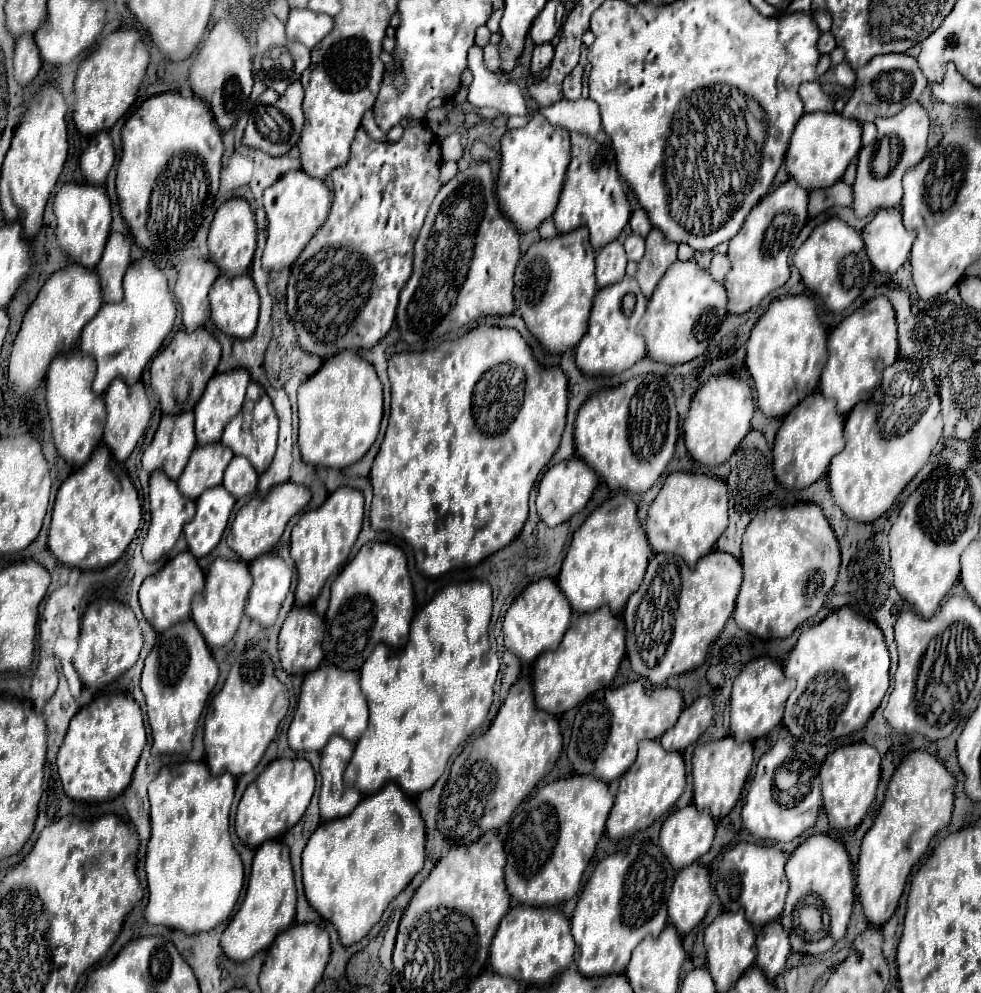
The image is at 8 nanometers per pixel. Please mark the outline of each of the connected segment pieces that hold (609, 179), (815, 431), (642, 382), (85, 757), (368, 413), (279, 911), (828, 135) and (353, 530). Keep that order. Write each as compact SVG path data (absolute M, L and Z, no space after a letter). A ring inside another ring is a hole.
M570 134L570 142L572 142L570 166L566 170L566 180L560 192L560 202L552 218L560 234L572 232L574 228L580 228L580 226L588 226L590 244L596 250L600 250L608 242L616 240L618 234L628 224L630 204L624 192L624 186L620 182L614 158L608 152L602 156L602 146L586 140L580 134Z
M812 392L810 396L806 396L806 400L802 400L796 408L792 408L790 414L782 420L782 426L776 434L774 474L776 474L778 482L784 484L788 490L800 490L800 488L808 488L810 484L814 484L828 470L832 456L836 456L844 448L844 434L842 432L844 432L844 418L836 412L834 402L826 400L820 392Z
M656 374L632 376L628 382L588 396L574 424L576 454L610 486L632 494L646 492L666 470L678 440L678 414L670 386Z
M112 692L92 700L70 720L70 728L58 752L56 764L66 796L82 802L114 800L130 784L144 744L146 730L142 710L130 694Z
M356 350L338 352L298 388L298 446L302 460L314 466L346 468L374 444L382 420L382 384L374 366Z
M268 840L256 850L244 902L222 934L224 954L234 962L244 962L254 954L268 950L270 944L274 942L274 936L294 924L294 914L296 914L296 888L288 846L280 840Z
M814 112L804 114L792 134L788 152L786 152L786 166L790 176L808 190L826 188L836 184L844 170L848 168L850 160L858 154L862 146L862 124L858 120L844 118L836 112Z
M342 486L334 490L328 500L298 518L290 532L290 556L294 558L298 570L298 586L296 586L296 604L310 606L314 598L320 594L324 582L332 572L336 572L348 558L364 518L364 494L356 488Z

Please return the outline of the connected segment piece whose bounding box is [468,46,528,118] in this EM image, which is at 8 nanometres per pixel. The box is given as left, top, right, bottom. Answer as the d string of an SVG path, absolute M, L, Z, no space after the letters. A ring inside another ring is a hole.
M472 46L468 52L468 68L474 76L468 88L468 102L476 108L494 108L500 118L526 116L524 96L516 80L510 80L506 74L490 72L482 60L482 48Z

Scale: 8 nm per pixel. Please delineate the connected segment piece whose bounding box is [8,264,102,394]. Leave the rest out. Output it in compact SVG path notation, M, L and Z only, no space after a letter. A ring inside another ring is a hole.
M68 264L54 272L42 286L38 298L28 308L22 328L14 340L10 354L10 384L18 394L32 394L44 380L46 368L56 354L72 350L80 338L84 324L102 306L102 288L98 272L94 268L82 268L80 264Z

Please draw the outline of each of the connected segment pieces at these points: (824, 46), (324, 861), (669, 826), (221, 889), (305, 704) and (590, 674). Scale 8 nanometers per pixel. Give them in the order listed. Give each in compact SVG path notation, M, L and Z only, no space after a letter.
M830 32L820 34L820 40L818 40L818 50L820 50L820 54L830 54L834 48L836 48L834 36L832 36Z
M386 784L376 794L366 796L350 816L322 822L314 830L302 854L304 894L310 908L334 924L344 946L362 940L368 934L368 930L382 918L382 912L388 908L388 904L422 870L424 840L426 828L422 824L422 816L418 816L414 800L406 798L398 784Z
M694 804L672 812L660 830L660 848L676 870L706 854L712 840L714 818L708 812L698 812Z
M204 762L162 766L158 776L150 782L148 798L152 806L152 836L148 842L146 856L146 876L150 892L146 908L148 924L162 924L168 928L182 930L188 936L194 936L214 930L234 910L234 904L244 886L244 868L228 834L228 816L234 800L234 786L234 776L230 776L228 772L212 776Z
M320 666L314 672L308 672L302 682L298 706L288 728L288 744L292 750L316 750L320 752L328 738L338 734L352 744L362 736L368 724L368 704L360 692L360 676L356 672L346 672L334 666Z
M608 608L598 612L580 614L578 620L566 630L556 650L542 652L534 666L534 696L538 708L548 714L564 714L572 710L592 692L610 686L614 680L620 660L626 652L626 630L622 616L612 614Z

